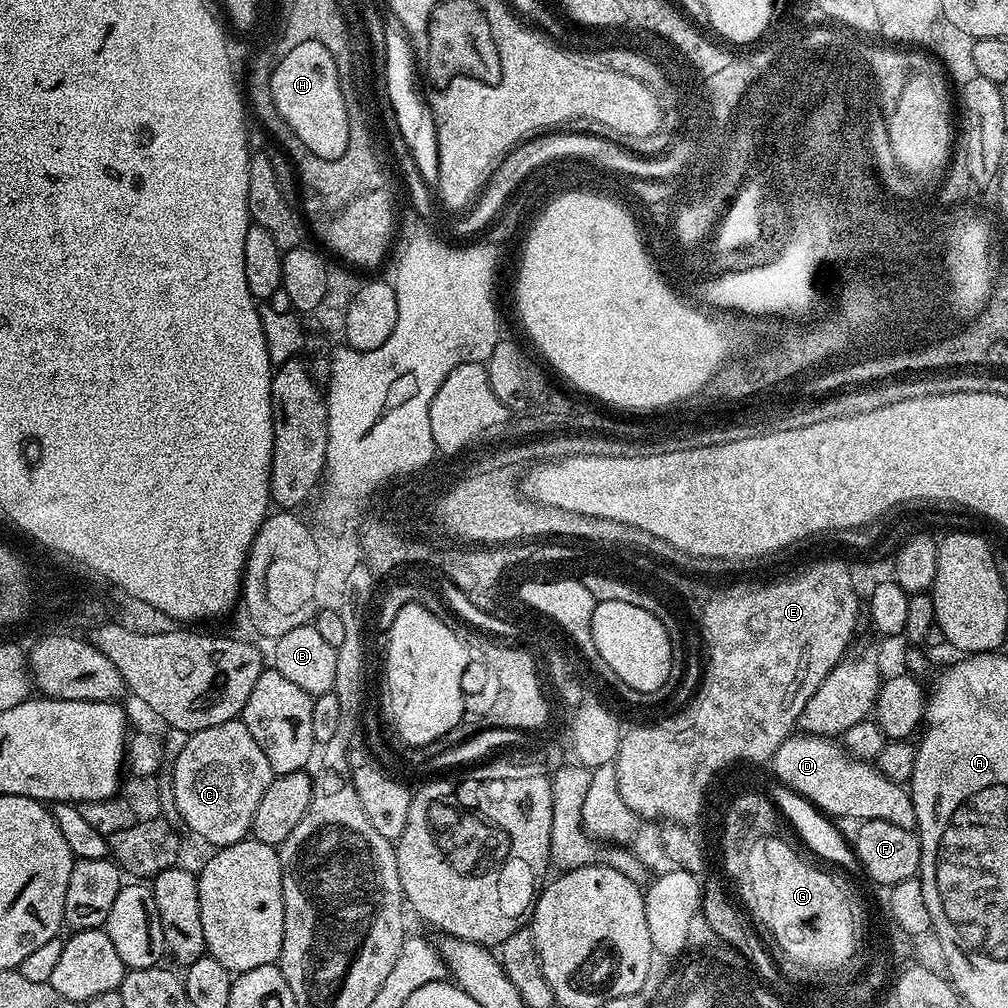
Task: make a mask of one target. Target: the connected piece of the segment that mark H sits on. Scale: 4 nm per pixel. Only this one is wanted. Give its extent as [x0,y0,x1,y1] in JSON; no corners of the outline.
[272,41,349,160]

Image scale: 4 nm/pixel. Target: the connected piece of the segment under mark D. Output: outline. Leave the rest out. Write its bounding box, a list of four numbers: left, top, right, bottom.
[770,734,916,829]

